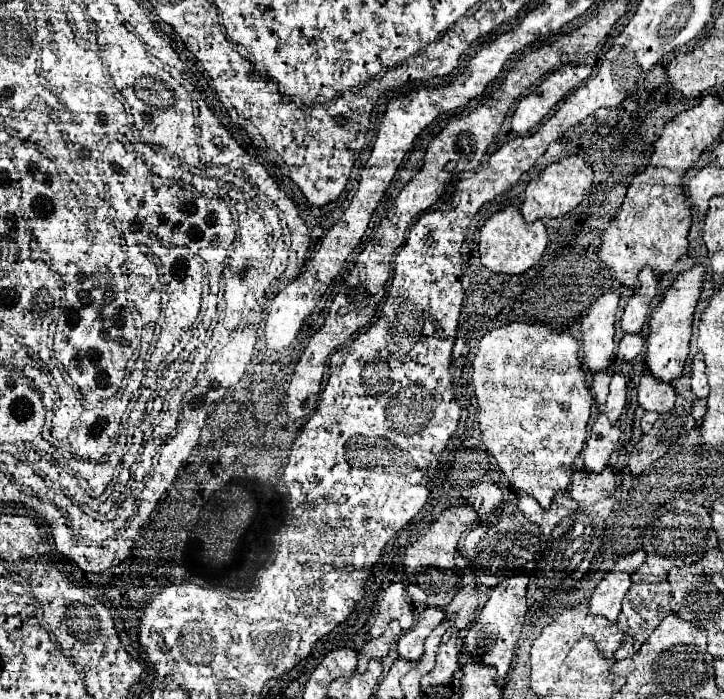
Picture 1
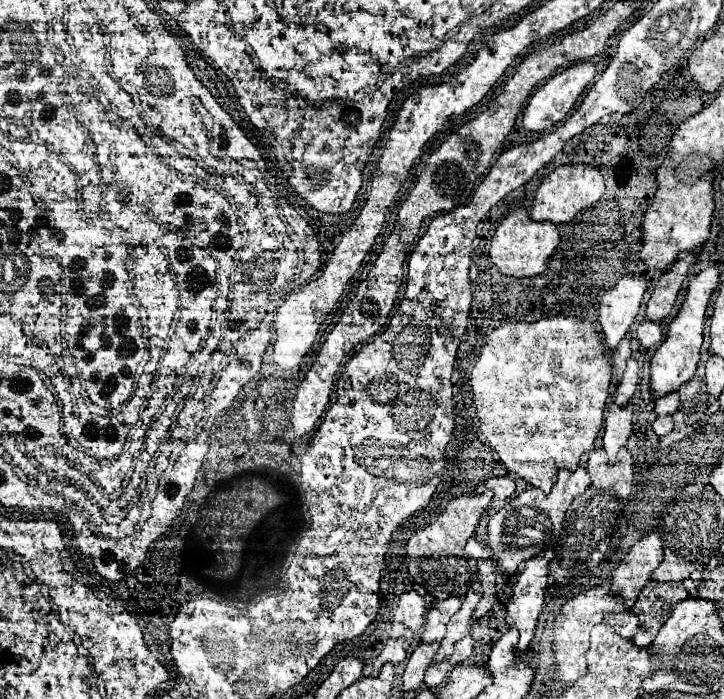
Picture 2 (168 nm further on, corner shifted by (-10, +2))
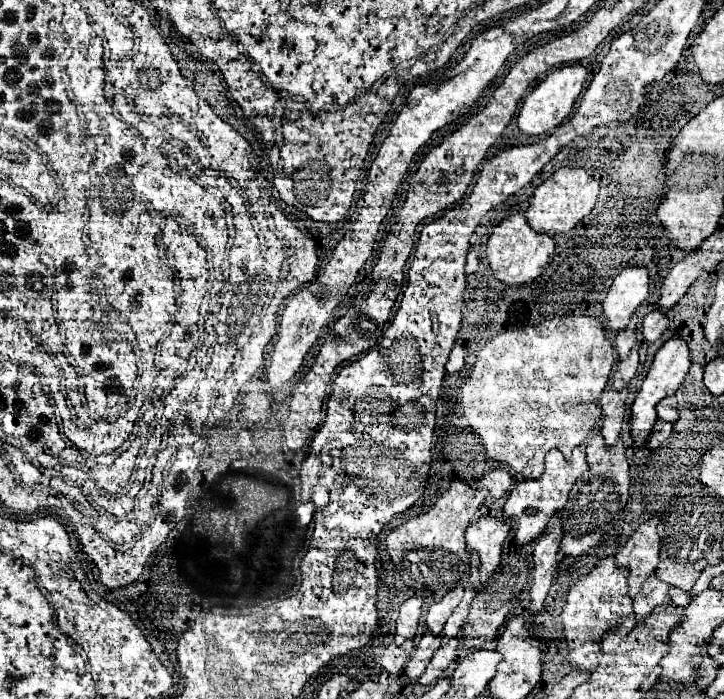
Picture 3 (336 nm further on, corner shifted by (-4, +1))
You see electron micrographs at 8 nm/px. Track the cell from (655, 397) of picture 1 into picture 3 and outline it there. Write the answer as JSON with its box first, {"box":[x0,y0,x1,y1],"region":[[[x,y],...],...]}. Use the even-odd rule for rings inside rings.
{"box":[656,396,678,422],"region":[[[670,396],[670,398],[660,400],[658,406],[656,406],[656,414],[658,414],[658,418],[662,418],[662,420],[666,420],[666,422],[676,422],[676,420],[678,420],[676,398]]]}

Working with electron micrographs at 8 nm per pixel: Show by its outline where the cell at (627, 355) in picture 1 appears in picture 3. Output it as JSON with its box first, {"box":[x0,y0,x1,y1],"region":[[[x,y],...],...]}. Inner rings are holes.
{"box":[642,310,668,342],"region":[[[654,310],[650,314],[644,316],[644,322],[642,322],[642,336],[646,342],[654,342],[662,336],[662,332],[666,330],[668,326],[668,318],[660,312],[660,310]]]}

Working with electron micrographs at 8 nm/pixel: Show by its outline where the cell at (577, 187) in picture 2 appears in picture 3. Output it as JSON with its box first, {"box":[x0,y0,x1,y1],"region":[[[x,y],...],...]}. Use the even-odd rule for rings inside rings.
{"box":[526,168,600,236],"region":[[[558,168],[548,180],[544,180],[532,196],[532,202],[526,210],[528,224],[536,232],[546,232],[551,236],[565,233],[574,228],[584,216],[588,216],[598,202],[600,184],[586,168]]]}

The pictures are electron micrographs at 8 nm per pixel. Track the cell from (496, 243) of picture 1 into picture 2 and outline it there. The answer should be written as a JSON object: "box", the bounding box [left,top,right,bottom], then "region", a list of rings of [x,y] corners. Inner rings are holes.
{"box":[490,207,560,277],"region":[[[524,207],[512,211],[510,215],[501,221],[494,233],[494,241],[490,247],[490,259],[492,263],[510,277],[534,277],[534,271],[542,271],[546,261],[550,259],[550,253],[556,251],[560,243],[560,235],[556,225],[548,225],[532,221],[528,211]]]}

